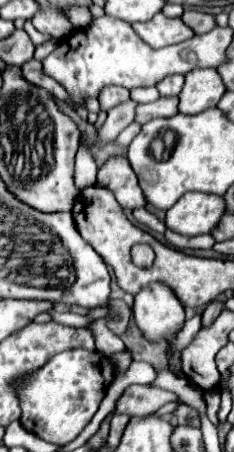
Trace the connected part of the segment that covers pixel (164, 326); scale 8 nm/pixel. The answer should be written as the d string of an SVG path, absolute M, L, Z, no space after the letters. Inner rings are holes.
M160 282L148 284L134 296L132 312L138 328L148 336L148 340L168 338L186 320L184 306L176 294Z

